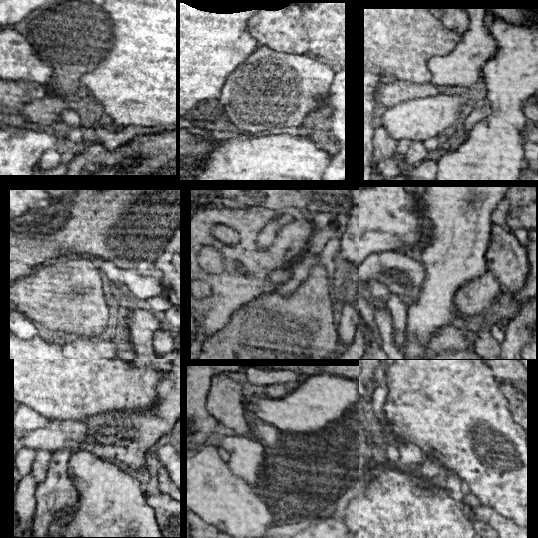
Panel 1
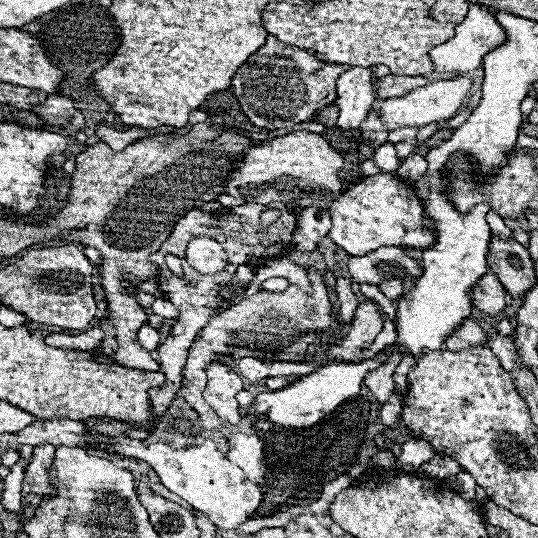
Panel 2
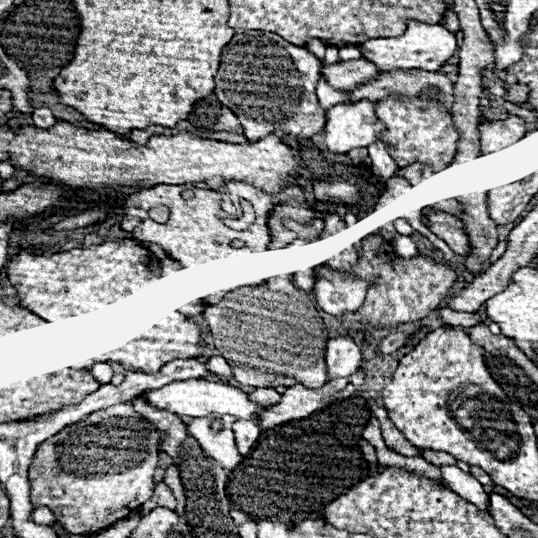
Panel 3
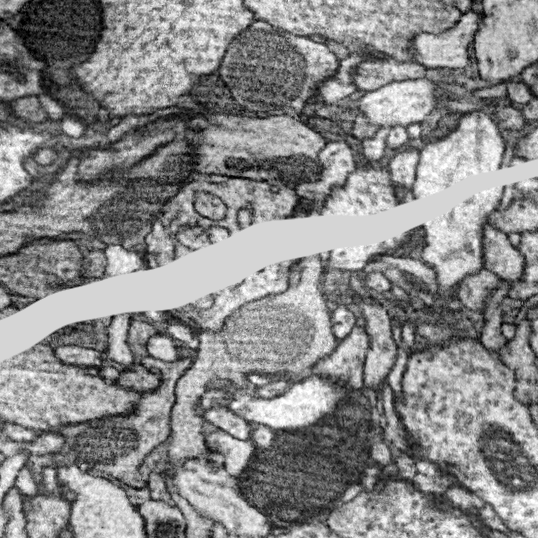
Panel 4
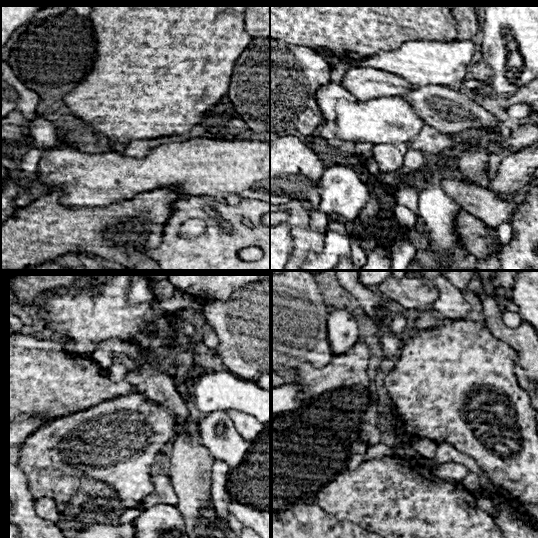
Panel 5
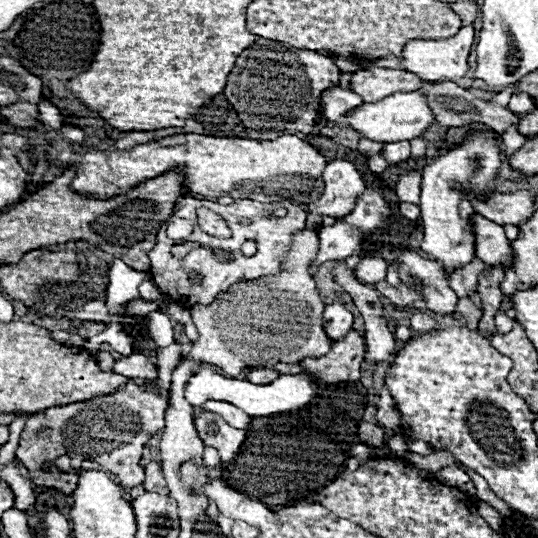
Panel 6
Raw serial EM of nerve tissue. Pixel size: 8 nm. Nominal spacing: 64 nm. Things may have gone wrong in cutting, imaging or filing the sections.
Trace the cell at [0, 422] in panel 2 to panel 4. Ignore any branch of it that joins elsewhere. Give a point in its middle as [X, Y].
[23, 435]

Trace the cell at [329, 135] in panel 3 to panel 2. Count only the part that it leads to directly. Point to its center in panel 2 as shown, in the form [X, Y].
[439, 101]

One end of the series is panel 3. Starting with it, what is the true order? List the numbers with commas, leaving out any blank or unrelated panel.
3, 5, 6, 4, 1, 2

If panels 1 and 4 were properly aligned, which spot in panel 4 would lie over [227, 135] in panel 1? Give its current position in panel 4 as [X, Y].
[233, 112]

